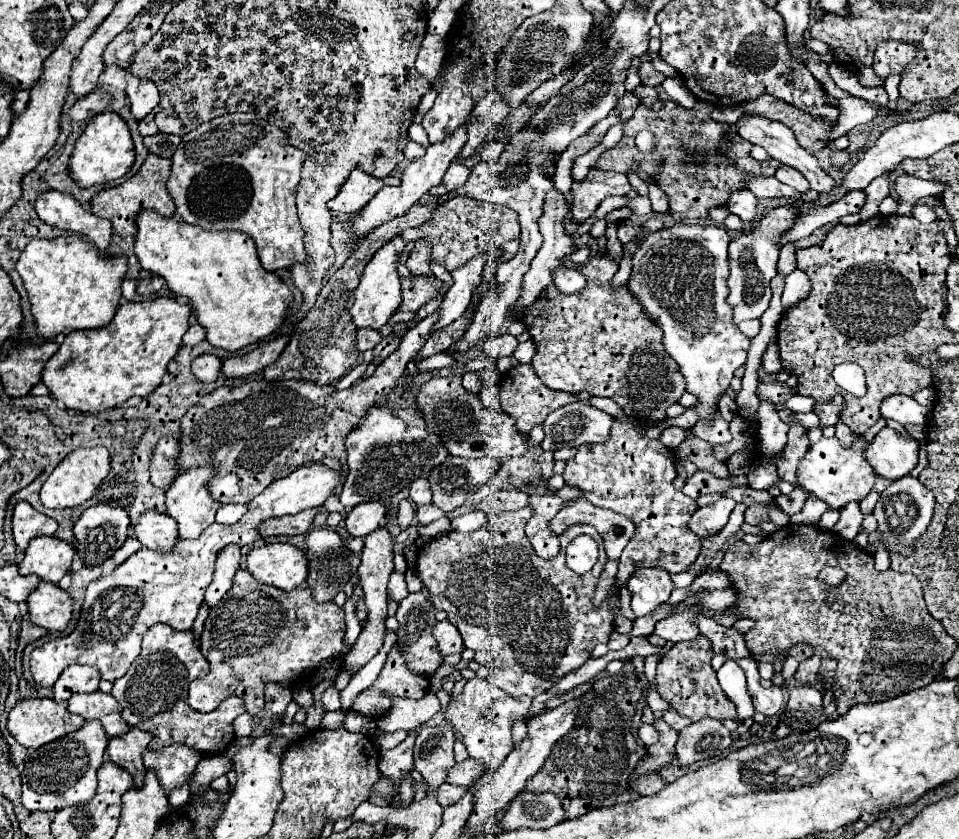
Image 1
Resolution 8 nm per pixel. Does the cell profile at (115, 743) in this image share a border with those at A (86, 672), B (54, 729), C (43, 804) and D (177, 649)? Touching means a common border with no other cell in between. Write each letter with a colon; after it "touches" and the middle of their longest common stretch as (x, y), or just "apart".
A: apart
B: apart
C: touches (106, 748)
D: touches (146, 731)

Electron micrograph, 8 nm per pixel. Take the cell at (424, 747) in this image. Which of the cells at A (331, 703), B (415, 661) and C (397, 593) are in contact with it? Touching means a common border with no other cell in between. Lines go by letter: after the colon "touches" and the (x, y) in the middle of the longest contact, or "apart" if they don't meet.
A: apart
B: apart
C: apart

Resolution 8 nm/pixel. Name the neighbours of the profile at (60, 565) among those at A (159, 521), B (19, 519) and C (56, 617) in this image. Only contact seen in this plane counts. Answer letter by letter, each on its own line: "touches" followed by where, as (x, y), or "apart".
A: apart
B: touches (34, 538)
C: touches (49, 581)

